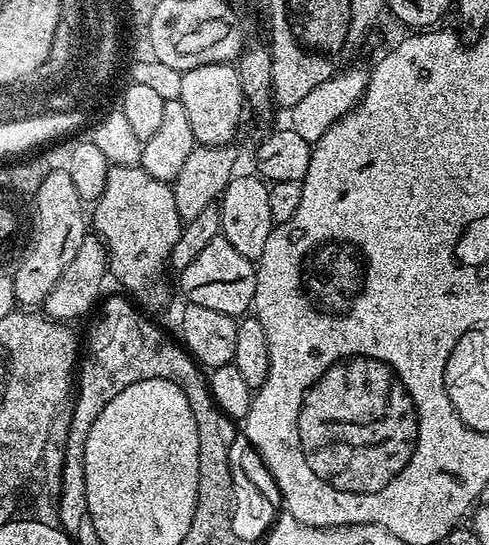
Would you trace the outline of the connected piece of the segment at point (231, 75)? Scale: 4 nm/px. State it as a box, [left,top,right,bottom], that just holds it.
[178,63,246,147]

